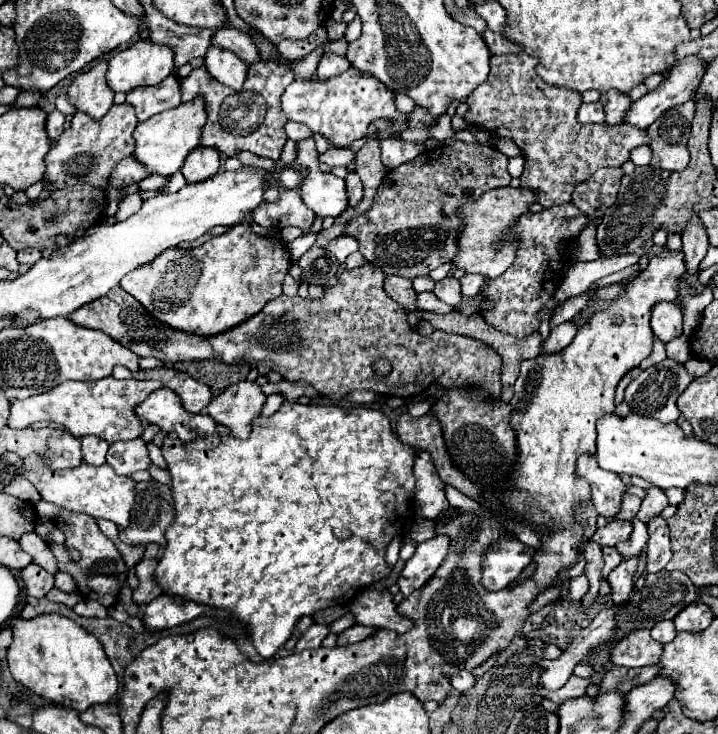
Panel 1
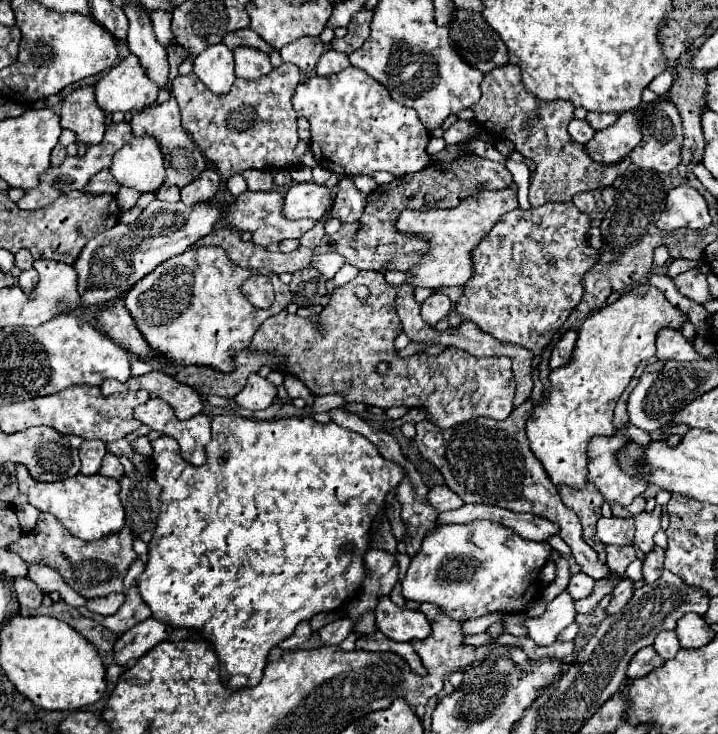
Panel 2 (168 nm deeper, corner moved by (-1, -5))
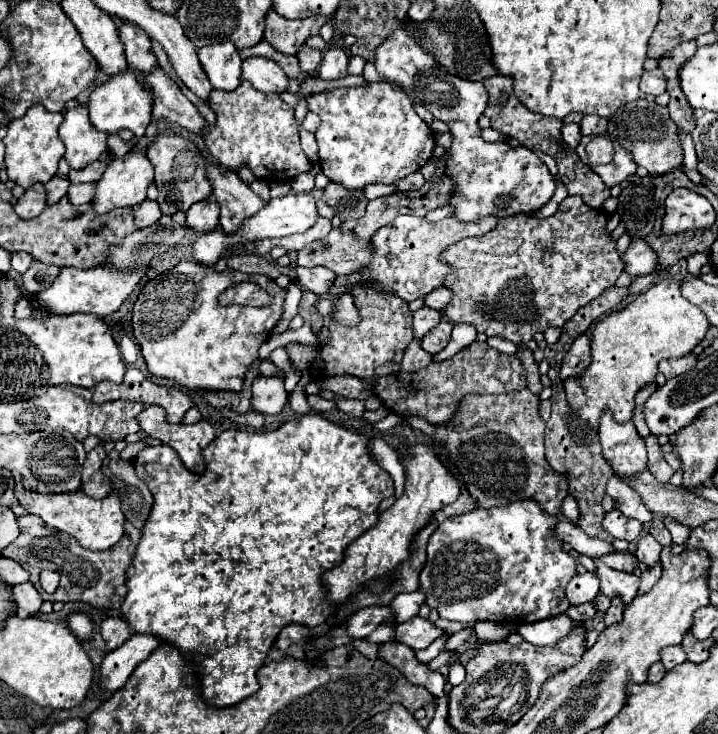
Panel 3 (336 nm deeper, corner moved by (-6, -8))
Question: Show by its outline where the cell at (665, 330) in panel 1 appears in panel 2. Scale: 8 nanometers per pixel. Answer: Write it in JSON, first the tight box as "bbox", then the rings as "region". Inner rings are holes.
{"bbox":[658,329,700,361],"region":[[[662,329],[660,339],[658,339],[658,359],[674,359],[674,361],[696,361],[700,359],[692,347],[692,343],[678,331],[672,329]]]}

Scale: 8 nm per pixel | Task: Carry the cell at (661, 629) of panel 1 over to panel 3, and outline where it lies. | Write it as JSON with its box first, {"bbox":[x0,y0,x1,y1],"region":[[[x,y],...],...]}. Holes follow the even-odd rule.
{"bbox":[661,644,687,670],"region":[[[681,644],[673,646],[673,648],[665,648],[665,652],[661,654],[661,662],[667,670],[673,670],[677,664],[681,664],[685,660],[687,660],[687,656],[685,656],[685,650],[681,648]]]}

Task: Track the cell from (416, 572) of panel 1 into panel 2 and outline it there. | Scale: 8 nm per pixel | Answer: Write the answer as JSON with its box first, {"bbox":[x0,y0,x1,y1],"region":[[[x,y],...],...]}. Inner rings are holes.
{"bbox":[402,519,552,621],"region":[[[476,519],[464,525],[440,525],[430,531],[420,553],[412,559],[402,581],[402,593],[410,601],[428,601],[456,621],[476,619],[494,611],[524,613],[534,597],[524,597],[528,587],[540,583],[540,569],[550,559],[552,547],[520,537],[498,521]]]}

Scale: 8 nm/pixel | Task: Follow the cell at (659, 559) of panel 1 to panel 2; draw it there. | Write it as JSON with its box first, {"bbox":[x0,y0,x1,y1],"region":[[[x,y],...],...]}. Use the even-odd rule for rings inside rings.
{"bbox":[642,547,664,583],"region":[[[654,547],[646,557],[644,557],[644,567],[642,567],[642,579],[646,583],[654,583],[664,569],[664,549]]]}

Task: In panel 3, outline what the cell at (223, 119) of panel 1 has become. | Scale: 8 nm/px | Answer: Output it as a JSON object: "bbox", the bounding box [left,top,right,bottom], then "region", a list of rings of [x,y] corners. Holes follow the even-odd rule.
{"bbox":[203,80,311,180],"region":[[[241,80],[233,92],[211,90],[209,106],[217,114],[217,122],[203,134],[207,150],[231,172],[247,166],[261,180],[293,180],[311,168],[309,158],[299,146],[299,124],[293,108],[289,108],[277,92],[259,92],[247,80]]]}

